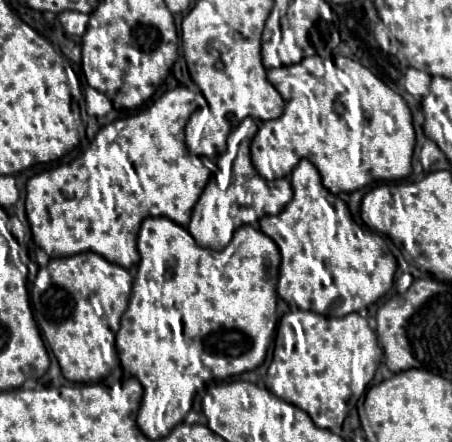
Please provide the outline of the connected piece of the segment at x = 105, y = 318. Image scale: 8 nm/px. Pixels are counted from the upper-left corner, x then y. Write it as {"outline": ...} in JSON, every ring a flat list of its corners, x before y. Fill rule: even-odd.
{"outline":[[95,252,55,258,39,269,31,290,33,316,67,380,101,382,118,361,115,335,131,294,131,274]]}

